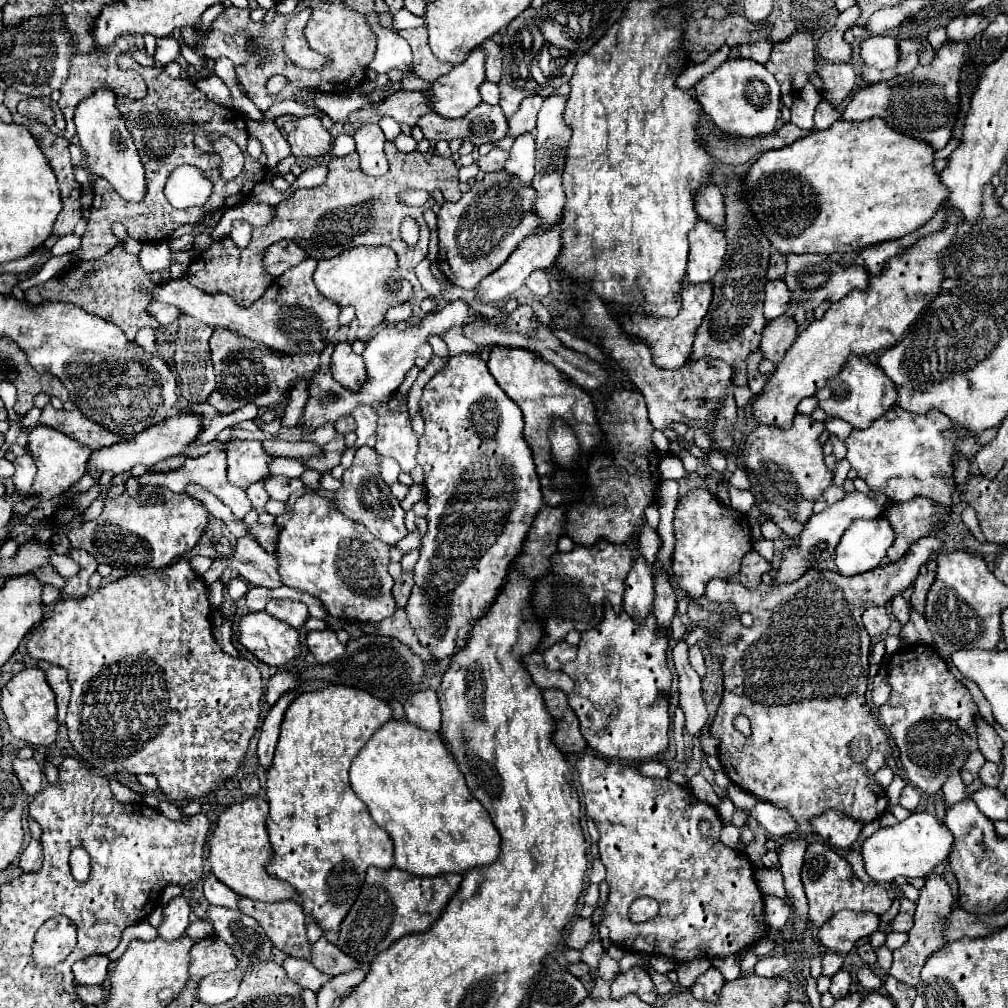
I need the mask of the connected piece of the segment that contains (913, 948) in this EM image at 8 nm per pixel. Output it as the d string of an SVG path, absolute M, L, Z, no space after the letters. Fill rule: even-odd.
M932 870L924 876L924 886L920 888L920 900L916 904L916 914L914 914L914 926L908 932L908 942L904 946L900 946L898 950L894 950L894 962L892 968L888 970L890 976L894 976L896 980L904 982L910 988L916 988L920 982L920 970L926 964L926 960L930 958L930 954L942 950L946 946L944 942L944 918L948 918L948 914L952 914L956 896L950 888L950 884L946 882L946 878Z

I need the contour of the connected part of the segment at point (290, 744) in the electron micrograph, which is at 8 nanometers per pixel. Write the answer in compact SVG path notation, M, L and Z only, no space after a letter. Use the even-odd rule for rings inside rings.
M328 686L314 692L302 692L292 700L284 714L280 740L266 782L266 796L270 804L268 834L274 848L274 858L268 864L268 874L296 888L304 912L314 916L322 930L338 932L338 926L354 904L370 866L392 866L390 836L386 830L376 826L366 804L354 794L348 780L352 758L370 740L370 736L390 720L390 704L364 690L348 686Z

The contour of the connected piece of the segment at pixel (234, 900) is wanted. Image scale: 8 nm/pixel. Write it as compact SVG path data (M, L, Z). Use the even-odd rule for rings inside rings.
M208 876L204 880L204 896L212 906L224 906L224 908L232 908L238 910L238 902L240 896L236 892L232 892L226 884L222 884L216 876Z

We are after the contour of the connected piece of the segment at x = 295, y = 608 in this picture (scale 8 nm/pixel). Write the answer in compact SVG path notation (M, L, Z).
M270 600L266 604L266 612L284 620L284 622L288 622L294 628L300 628L308 618L306 604L294 602L294 600Z

